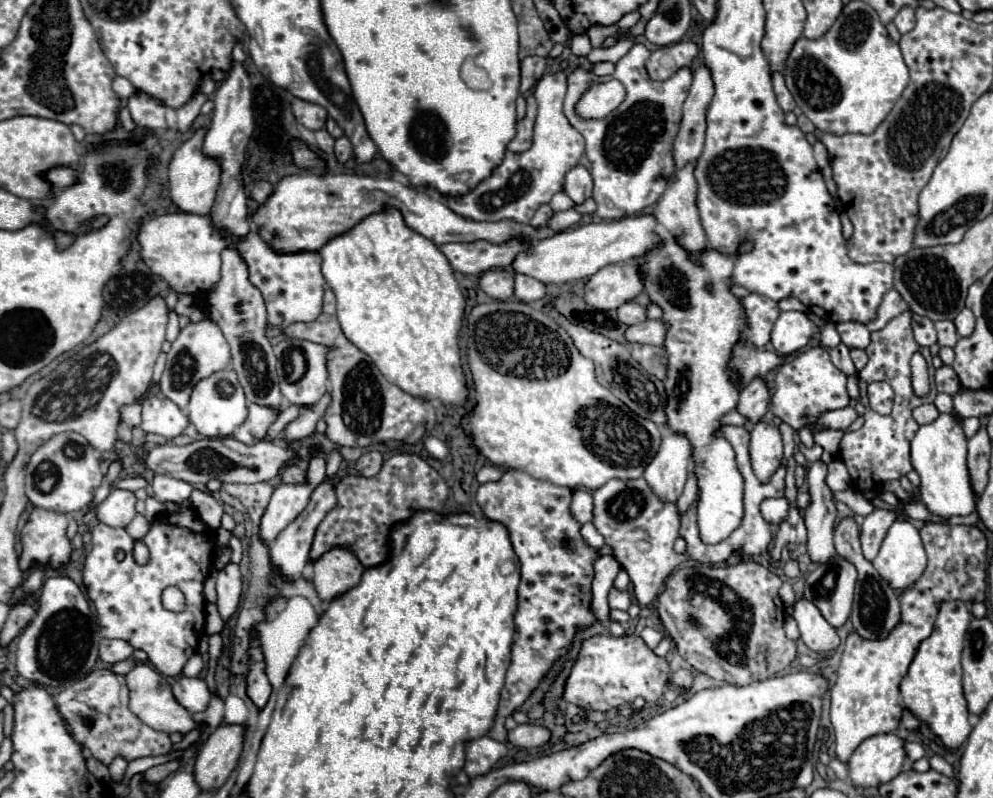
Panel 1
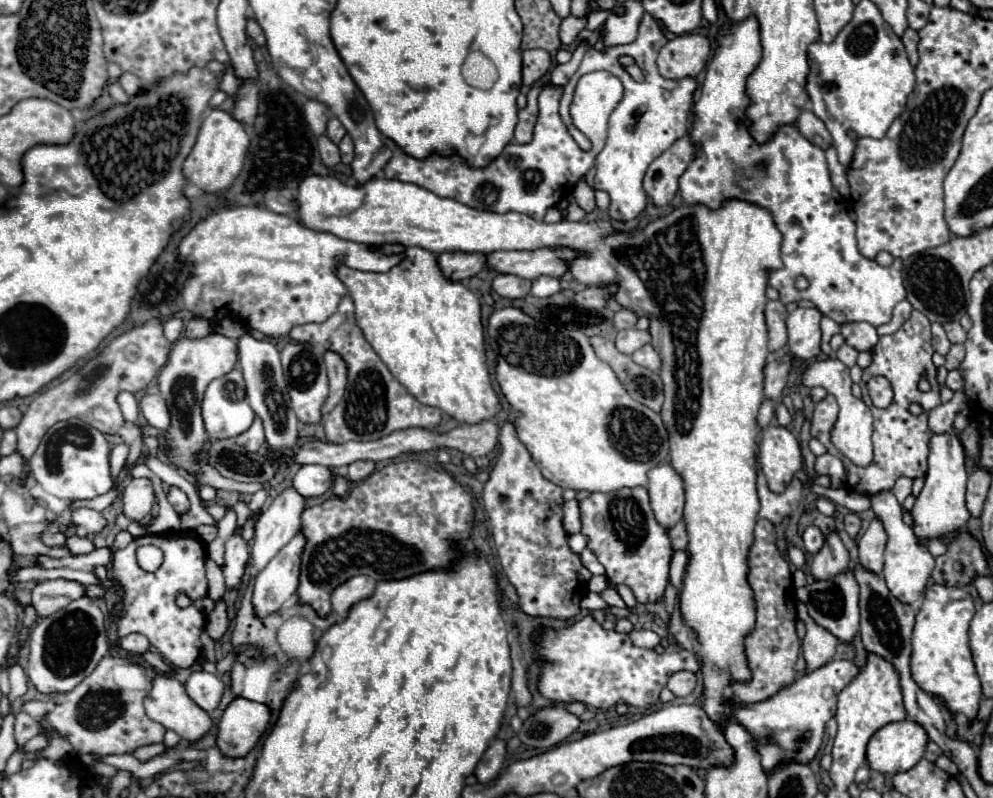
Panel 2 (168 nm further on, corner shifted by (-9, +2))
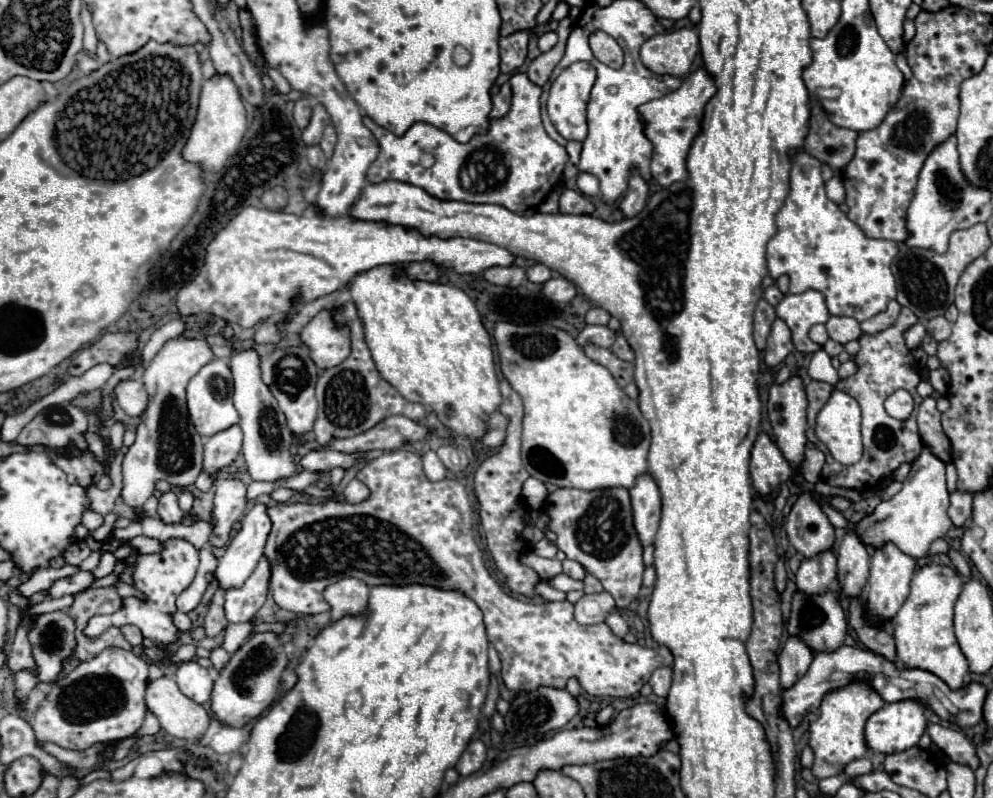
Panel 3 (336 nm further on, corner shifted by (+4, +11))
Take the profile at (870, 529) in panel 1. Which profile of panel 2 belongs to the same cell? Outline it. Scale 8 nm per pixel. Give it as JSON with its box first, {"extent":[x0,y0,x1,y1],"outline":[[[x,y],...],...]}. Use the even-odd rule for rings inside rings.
{"extent":[858,517,888,573],"outline":[[[876,517],[876,519],[872,519],[870,527],[866,529],[866,533],[858,541],[860,563],[866,569],[872,569],[874,573],[880,573],[882,571],[882,565],[884,565],[886,543],[888,543],[888,535],[884,531],[882,521]]]}

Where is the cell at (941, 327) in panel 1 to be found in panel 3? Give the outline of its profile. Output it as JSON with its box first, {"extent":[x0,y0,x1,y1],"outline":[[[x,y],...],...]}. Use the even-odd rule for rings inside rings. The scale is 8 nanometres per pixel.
{"extent":[927,316,951,342],"outline":[[[937,316],[935,320],[927,322],[927,334],[931,338],[935,338],[937,342],[941,342],[941,340],[945,340],[945,338],[951,336],[951,324],[943,316]]]}

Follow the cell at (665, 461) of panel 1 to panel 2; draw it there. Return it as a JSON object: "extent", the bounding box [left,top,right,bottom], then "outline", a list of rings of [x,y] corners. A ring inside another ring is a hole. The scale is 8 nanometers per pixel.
{"extent":[648,463,684,527],"outline":[[[660,463],[648,473],[648,493],[656,519],[664,527],[674,527],[684,515],[684,481],[672,463]]]}

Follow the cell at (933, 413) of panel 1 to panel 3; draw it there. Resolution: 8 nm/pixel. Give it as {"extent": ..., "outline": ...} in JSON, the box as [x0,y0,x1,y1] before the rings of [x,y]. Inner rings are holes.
{"extent":[917,398,951,464],"outline":[[[925,398],[921,402],[917,422],[919,422],[919,434],[923,440],[923,446],[929,452],[933,452],[939,460],[943,460],[945,464],[951,462],[951,444],[947,436],[943,434],[941,414],[935,406],[935,398]]]}

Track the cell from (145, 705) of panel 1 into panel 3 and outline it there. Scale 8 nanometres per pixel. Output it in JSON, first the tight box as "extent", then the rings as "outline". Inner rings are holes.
{"extent":[145,676,211,742],"outline":[[[163,676],[163,678],[159,678],[159,680],[149,682],[147,694],[145,694],[145,704],[147,704],[147,708],[157,716],[161,728],[163,728],[169,736],[179,738],[179,740],[185,740],[185,742],[201,740],[203,734],[205,734],[205,730],[207,730],[207,726],[209,726],[209,722],[211,722],[209,712],[207,712],[201,704],[193,702],[191,698],[187,698],[187,696],[177,688],[175,680],[169,678],[169,676]]]}

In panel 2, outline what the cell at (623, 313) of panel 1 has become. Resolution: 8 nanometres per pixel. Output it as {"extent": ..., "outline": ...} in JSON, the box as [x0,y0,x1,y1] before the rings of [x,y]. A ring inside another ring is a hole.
{"extent":[614,309,638,329],"outline":[[[620,309],[614,317],[614,323],[616,323],[616,329],[632,329],[638,323],[638,315],[630,309]]]}

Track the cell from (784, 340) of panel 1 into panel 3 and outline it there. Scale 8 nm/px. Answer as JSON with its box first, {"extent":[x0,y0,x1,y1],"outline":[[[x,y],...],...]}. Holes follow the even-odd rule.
{"extent":[777,290,829,352],"outline":[[[807,290],[801,294],[785,294],[785,298],[777,304],[777,316],[787,322],[793,334],[793,344],[799,352],[817,352],[819,344],[809,340],[807,332],[813,324],[825,324],[829,320],[829,310],[825,304],[825,296],[817,290]]]}

